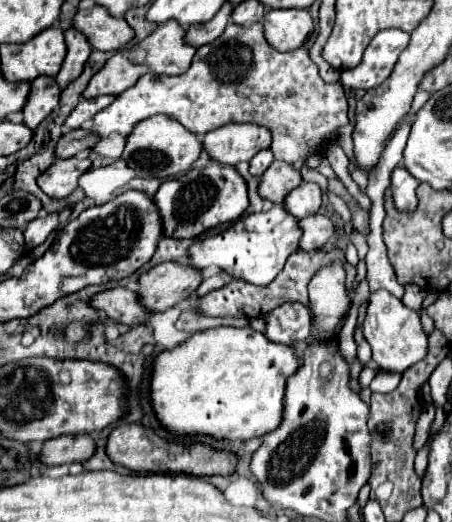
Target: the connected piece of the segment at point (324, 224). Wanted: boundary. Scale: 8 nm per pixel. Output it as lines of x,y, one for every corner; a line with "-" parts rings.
309,215
299,221
301,229
301,239
299,239
299,249
311,251
311,249
321,249
325,241
333,235
333,223
325,215

